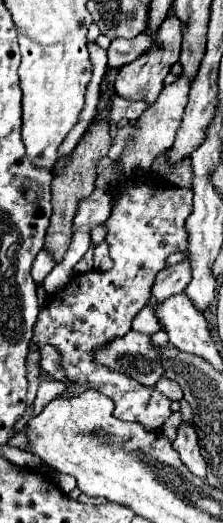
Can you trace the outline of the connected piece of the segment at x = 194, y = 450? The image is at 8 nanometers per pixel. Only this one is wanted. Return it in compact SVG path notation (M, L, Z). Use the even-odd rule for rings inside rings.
M181 424L179 436L173 442L173 448L179 452L181 462L191 470L191 474L195 474L197 478L205 478L207 464L199 454L199 440L197 440L197 434L195 434L193 426Z

